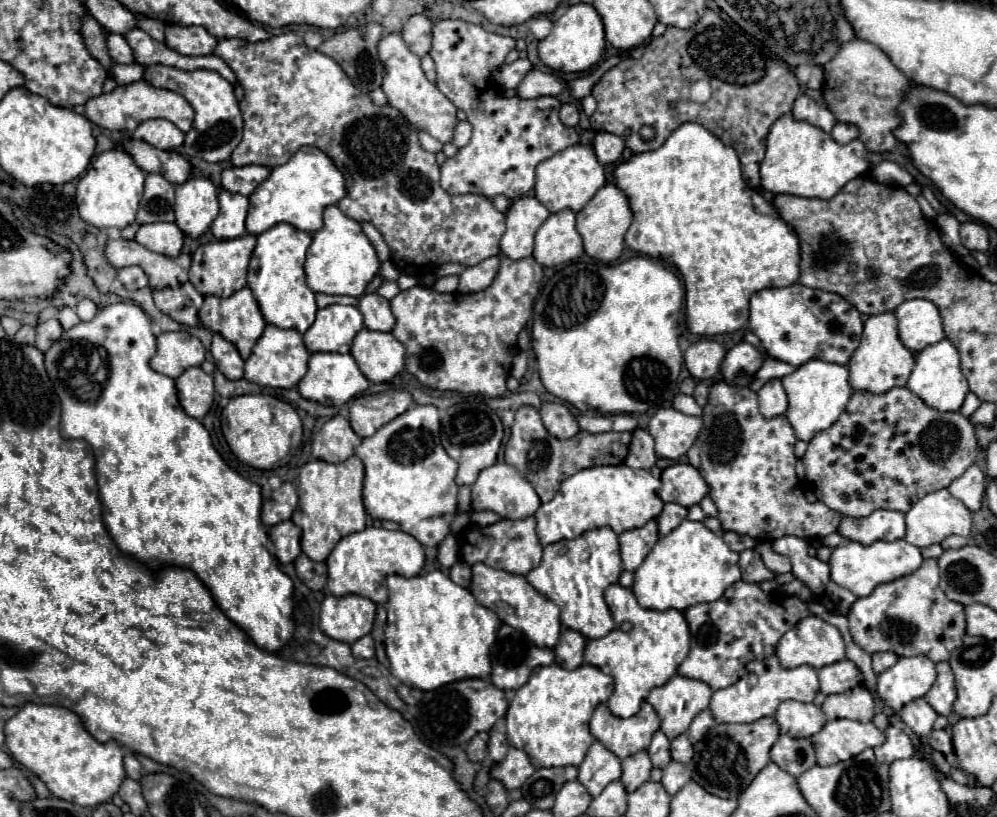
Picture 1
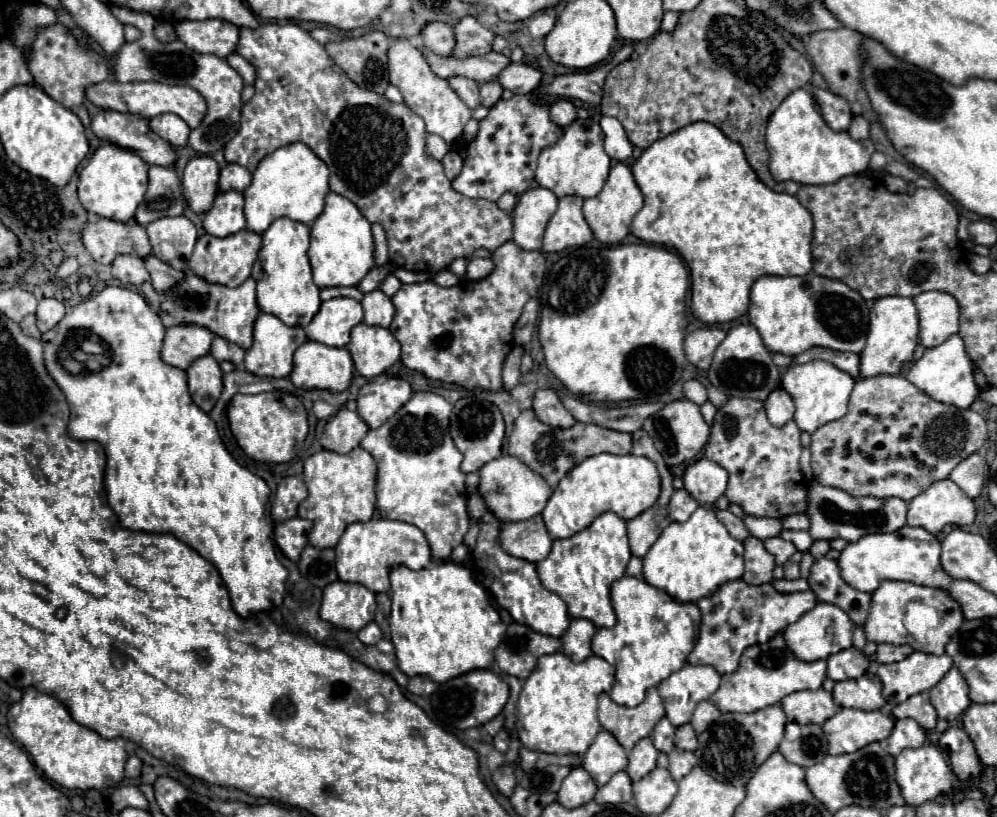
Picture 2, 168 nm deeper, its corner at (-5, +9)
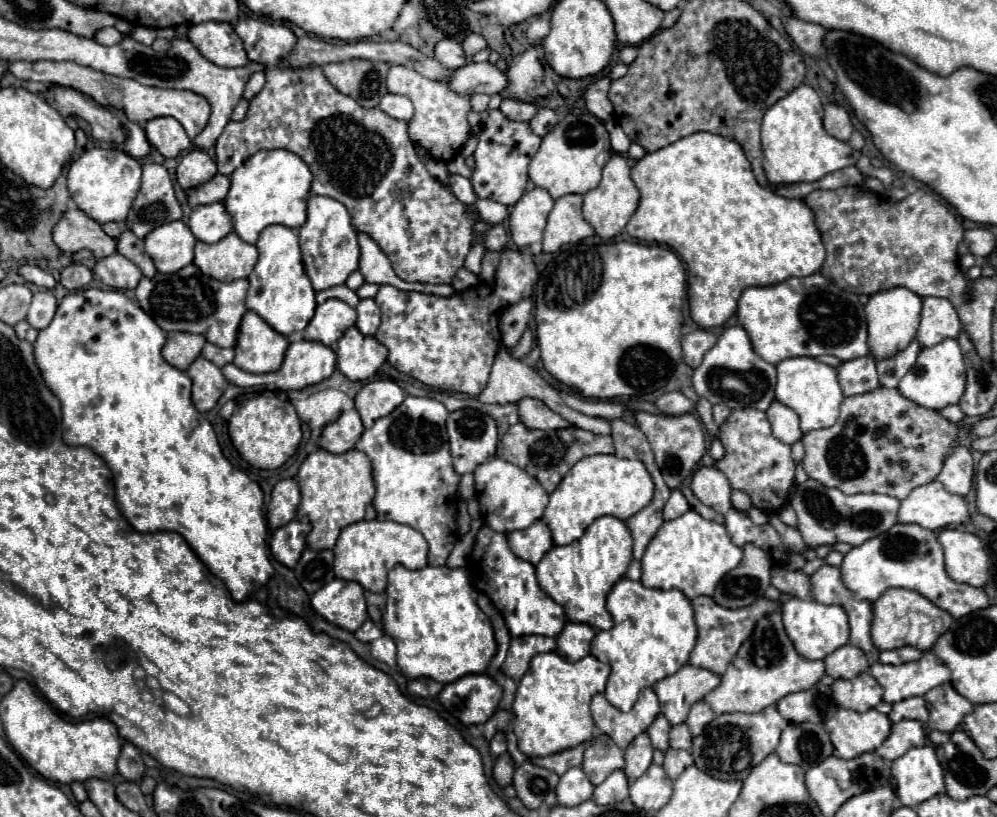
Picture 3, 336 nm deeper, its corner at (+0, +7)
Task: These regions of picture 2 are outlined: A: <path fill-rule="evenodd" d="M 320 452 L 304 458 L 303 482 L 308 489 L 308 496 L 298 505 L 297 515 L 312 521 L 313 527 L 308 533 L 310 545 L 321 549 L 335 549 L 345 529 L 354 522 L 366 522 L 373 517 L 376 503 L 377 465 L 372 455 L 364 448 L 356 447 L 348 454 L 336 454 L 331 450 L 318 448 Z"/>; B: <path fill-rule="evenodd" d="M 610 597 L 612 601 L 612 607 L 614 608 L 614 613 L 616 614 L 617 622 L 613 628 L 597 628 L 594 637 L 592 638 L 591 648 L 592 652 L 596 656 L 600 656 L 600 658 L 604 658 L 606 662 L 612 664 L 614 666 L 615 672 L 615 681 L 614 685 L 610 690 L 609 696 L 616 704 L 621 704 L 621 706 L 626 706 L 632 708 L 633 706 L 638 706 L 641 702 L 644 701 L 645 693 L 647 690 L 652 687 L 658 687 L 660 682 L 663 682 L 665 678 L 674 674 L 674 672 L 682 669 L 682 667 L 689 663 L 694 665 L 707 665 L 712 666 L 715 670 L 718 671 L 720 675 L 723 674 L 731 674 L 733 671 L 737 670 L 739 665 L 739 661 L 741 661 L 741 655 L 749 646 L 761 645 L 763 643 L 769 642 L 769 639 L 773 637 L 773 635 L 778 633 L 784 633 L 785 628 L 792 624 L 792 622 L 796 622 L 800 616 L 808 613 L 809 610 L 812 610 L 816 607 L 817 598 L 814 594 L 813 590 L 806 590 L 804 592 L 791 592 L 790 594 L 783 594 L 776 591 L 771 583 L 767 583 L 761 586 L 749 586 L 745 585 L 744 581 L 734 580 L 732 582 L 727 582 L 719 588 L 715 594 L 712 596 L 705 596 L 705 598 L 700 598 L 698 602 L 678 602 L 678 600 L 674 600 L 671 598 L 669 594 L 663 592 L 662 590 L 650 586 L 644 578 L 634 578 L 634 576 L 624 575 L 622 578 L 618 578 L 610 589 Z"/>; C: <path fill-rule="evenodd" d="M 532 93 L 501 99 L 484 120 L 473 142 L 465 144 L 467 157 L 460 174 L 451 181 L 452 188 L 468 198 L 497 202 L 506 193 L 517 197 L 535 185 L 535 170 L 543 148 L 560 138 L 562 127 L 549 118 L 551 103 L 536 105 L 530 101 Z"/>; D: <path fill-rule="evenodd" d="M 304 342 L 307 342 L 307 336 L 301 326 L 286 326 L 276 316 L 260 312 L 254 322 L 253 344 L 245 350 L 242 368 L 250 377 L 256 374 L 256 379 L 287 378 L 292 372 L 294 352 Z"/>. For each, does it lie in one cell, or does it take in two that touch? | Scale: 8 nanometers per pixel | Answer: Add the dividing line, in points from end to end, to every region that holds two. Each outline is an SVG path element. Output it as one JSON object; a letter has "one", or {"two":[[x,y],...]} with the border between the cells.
{"A":"one","B":{"two":[[696,603],[695,605],[700,612],[700,624],[693,648],[687,655],[687,662]]},"C":"one","D":"one"}

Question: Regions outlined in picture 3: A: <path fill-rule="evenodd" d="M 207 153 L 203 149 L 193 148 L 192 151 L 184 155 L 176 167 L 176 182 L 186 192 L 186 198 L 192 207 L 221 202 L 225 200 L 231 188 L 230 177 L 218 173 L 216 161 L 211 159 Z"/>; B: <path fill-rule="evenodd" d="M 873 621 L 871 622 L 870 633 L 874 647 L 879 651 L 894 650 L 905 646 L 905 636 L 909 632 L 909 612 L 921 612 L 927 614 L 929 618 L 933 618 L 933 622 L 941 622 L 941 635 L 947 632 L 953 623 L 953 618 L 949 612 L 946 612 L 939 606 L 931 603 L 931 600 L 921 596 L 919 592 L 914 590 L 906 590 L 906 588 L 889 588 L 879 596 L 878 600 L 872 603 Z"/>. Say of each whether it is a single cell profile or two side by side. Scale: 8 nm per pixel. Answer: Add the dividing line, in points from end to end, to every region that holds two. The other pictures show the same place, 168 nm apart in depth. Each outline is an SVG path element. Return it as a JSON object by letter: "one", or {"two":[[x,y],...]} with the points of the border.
{"A":{"two":[[217,174],[213,175],[205,183],[192,187],[186,192]]},"B":"one"}

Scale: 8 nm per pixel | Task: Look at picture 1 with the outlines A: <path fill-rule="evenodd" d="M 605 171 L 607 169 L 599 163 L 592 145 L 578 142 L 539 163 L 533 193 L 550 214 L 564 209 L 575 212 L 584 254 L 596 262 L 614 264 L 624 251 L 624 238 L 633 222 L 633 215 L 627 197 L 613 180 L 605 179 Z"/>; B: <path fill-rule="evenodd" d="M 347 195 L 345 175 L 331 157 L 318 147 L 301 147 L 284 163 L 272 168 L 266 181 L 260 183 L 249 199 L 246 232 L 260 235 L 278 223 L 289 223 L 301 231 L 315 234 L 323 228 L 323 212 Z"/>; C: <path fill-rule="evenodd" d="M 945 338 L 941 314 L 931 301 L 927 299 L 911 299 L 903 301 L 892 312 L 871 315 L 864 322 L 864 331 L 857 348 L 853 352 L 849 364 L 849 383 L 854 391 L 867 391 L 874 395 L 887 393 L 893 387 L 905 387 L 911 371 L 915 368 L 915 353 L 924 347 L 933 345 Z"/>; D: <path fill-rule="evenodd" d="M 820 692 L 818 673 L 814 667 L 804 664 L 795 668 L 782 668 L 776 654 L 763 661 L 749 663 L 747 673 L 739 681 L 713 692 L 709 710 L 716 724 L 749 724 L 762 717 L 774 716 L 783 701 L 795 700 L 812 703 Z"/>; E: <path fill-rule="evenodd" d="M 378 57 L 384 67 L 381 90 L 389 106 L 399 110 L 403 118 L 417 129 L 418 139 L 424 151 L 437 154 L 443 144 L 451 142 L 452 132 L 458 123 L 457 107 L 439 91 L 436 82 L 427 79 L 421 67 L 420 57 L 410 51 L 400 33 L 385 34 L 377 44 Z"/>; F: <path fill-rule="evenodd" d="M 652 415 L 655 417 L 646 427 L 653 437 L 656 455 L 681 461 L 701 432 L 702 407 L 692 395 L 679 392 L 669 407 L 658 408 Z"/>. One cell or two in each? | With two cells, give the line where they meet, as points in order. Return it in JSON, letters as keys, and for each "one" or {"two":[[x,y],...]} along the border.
{"A":{"two":[[607,180],[592,197],[576,214]]},"B":"one","C":{"two":[[892,311],[896,319],[898,338],[914,353]]},"D":"one","E":{"two":[[417,129],[423,128],[443,143]]},"F":{"two":[[669,406],[687,414],[701,416]]}}

